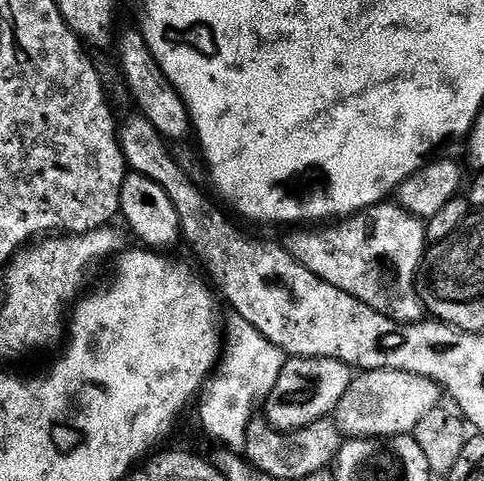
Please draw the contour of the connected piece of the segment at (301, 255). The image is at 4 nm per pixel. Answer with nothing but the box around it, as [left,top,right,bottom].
[290,203,426,323]

